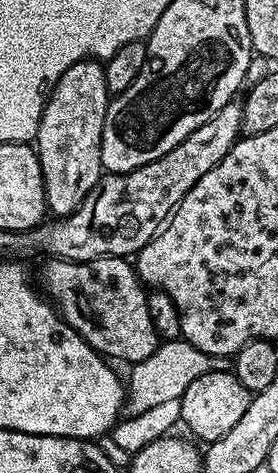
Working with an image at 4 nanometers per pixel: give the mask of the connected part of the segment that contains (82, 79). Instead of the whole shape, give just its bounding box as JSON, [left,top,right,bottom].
[35,60,110,219]

